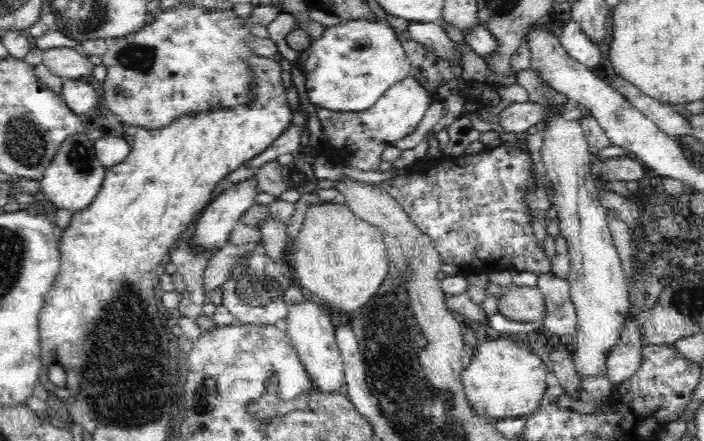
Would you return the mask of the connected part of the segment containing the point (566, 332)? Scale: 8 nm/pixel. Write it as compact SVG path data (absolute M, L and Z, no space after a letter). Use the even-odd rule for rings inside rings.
M553 273L538 275L537 287L545 300L543 330L550 332L556 343L567 344L574 351L577 332L576 307L569 293L569 282Z

